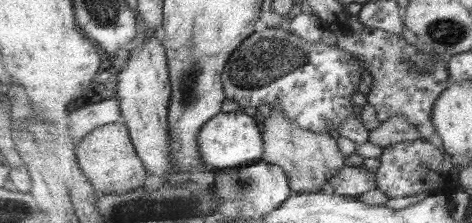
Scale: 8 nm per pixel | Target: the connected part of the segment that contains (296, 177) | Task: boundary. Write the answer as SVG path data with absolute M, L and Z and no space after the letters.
M270 105L267 118L261 118L264 135L265 162L281 166L287 173L292 189L305 194L323 194L330 192L331 178L337 176L341 168L345 168L345 156L337 146L337 140L329 132L311 132L291 122L279 106Z

